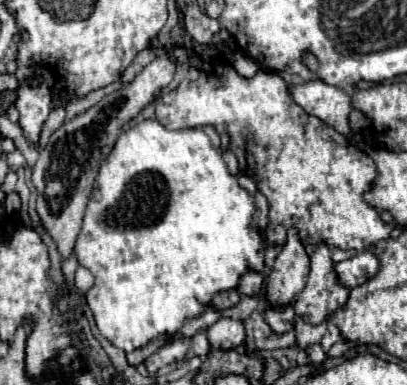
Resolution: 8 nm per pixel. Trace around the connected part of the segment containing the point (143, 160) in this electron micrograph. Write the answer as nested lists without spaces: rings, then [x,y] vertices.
[[[144,120],[138,126],[122,132],[120,138],[116,140],[112,152],[106,156],[106,160],[100,166],[100,172],[96,176],[96,184],[94,184],[94,190],[92,190],[92,196],[90,196],[90,202],[88,202],[88,208],[86,208],[86,214],[84,214],[84,224],[82,224],[82,230],[78,234],[76,246],[74,246],[74,252],[78,256],[80,266],[88,268],[96,278],[94,286],[86,292],[86,302],[88,302],[88,306],[90,306],[94,318],[96,318],[100,334],[108,342],[112,342],[114,346],[118,346],[118,348],[122,348],[126,352],[130,352],[134,348],[142,348],[152,338],[156,338],[160,334],[174,334],[188,320],[200,316],[208,308],[212,296],[218,294],[218,292],[236,288],[238,282],[240,282],[240,276],[248,268],[260,272],[262,266],[264,266],[266,242],[262,240],[260,232],[254,228],[252,214],[254,214],[252,196],[244,188],[238,186],[236,178],[228,172],[220,152],[210,144],[208,136],[202,130],[198,130],[198,128],[166,130],[158,120]]]

